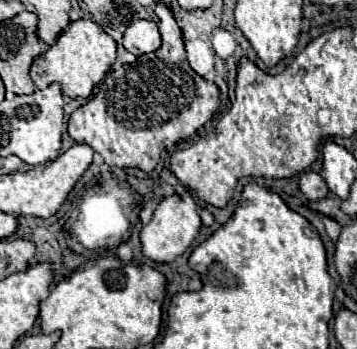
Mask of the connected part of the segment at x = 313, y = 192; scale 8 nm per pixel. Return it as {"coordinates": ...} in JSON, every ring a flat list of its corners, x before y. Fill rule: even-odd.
{"coordinates":[[304,172,300,176,300,190,308,200,320,200,328,194,328,186,324,182,324,178,316,172]]}

